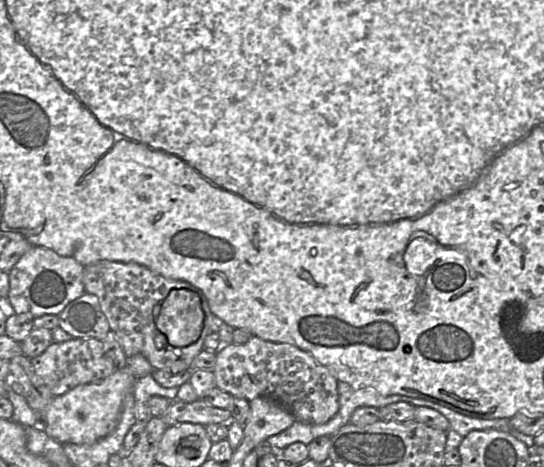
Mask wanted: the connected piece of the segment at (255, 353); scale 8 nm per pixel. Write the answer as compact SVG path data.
M252 336L246 343L222 345L213 368L216 386L248 401L268 397L288 410L295 421L320 425L339 410L338 380L309 353L289 343Z

